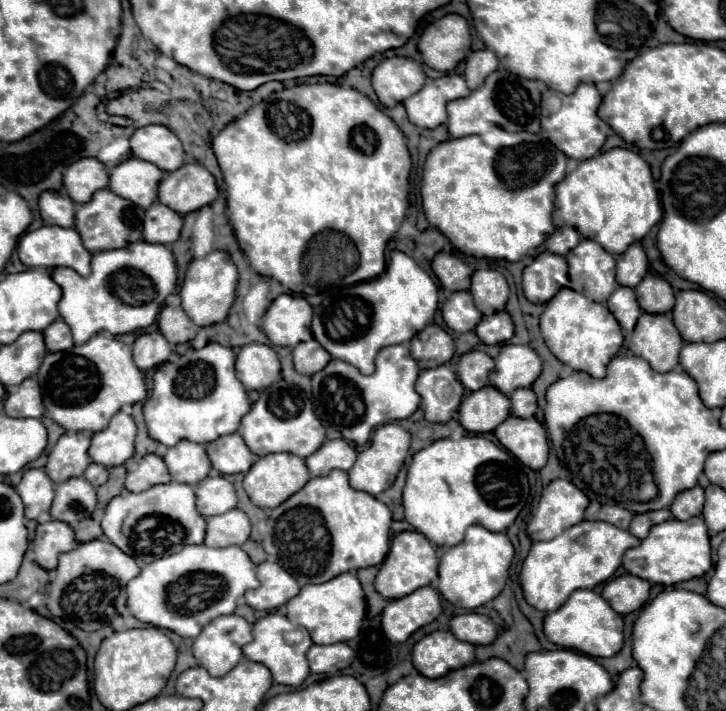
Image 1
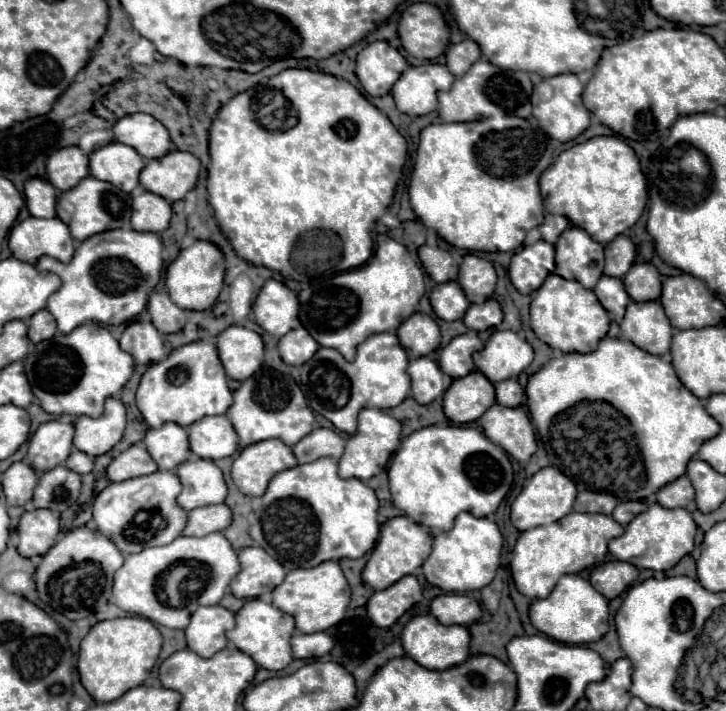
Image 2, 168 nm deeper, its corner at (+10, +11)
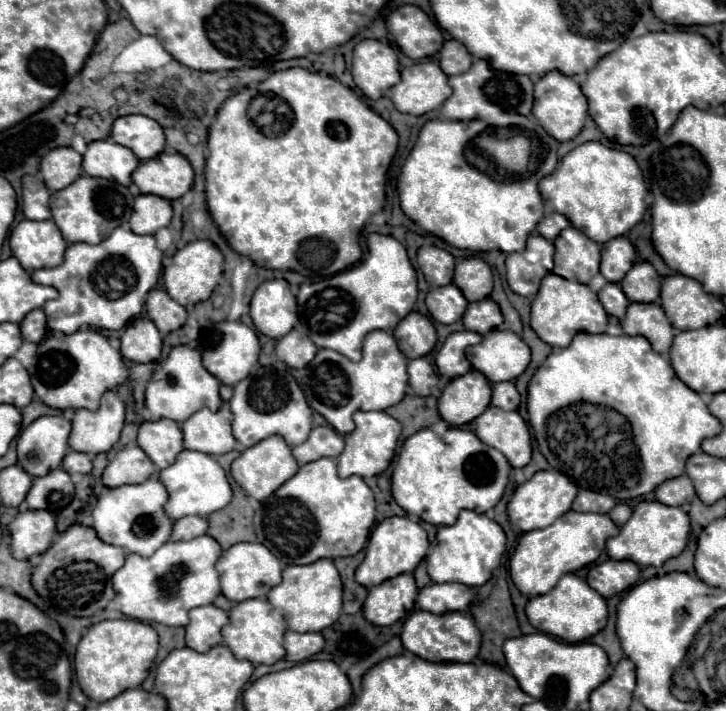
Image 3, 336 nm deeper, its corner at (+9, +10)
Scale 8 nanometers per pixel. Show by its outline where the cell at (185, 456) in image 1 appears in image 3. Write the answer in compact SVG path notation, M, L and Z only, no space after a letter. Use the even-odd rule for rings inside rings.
M167 418L157 422L143 422L139 426L137 444L157 468L171 466L171 462L175 462L175 454L183 450L183 432L177 422Z

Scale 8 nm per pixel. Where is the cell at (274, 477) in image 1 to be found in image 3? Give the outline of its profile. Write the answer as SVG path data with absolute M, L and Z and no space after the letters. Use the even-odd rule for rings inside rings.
M271 436L265 438L263 442L257 442L255 446L247 448L231 466L231 476L235 478L235 482L245 490L247 496L255 498L255 500L265 500L267 496L271 496L283 482L287 482L291 476L295 476L299 464L295 462L291 448L287 446L287 442L283 442L283 438L279 436Z

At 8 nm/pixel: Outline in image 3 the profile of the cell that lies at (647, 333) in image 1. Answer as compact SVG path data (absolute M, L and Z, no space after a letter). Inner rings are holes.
M631 302L621 326L625 334L645 336L651 342L651 348L659 354L669 352L675 336L673 326L667 322L667 316L663 314L663 308L659 304Z

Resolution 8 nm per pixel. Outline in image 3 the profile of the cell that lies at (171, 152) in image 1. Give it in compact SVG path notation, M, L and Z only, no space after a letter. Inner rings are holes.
M121 116L111 128L113 142L127 146L139 160L155 158L165 148L163 128L147 116Z

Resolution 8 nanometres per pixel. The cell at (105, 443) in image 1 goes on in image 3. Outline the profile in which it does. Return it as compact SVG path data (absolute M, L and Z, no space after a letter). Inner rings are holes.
M107 390L101 398L101 406L95 412L85 408L75 410L69 446L85 454L107 452L117 444L123 420L125 404L115 394L115 390Z

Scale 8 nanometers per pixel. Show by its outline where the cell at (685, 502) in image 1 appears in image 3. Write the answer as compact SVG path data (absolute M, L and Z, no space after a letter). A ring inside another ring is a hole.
M683 474L671 478L655 488L655 498L667 506L687 506L695 498L693 482Z

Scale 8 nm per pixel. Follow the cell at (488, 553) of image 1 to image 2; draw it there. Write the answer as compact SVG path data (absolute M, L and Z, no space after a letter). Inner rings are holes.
M460 513L454 521L454 527L446 533L438 533L432 543L432 553L422 565L424 577L430 585L440 587L450 593L468 593L486 587L500 565L502 551L502 533L496 523L488 519L478 519L470 513Z

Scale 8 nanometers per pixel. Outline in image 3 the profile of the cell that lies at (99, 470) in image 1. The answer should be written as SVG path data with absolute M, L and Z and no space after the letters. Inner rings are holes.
M71 450L63 458L63 470L67 470L69 474L75 474L75 472L87 474L87 472L91 472L91 456Z

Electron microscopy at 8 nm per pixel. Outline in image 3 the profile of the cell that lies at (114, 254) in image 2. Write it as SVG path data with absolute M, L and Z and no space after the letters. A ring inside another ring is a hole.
M121 226L95 246L69 244L61 266L31 272L33 282L53 286L59 292L55 300L43 306L49 330L63 334L73 334L83 326L121 330L131 318L141 314L147 292L159 280L161 260L163 252L157 248L153 236L139 236Z

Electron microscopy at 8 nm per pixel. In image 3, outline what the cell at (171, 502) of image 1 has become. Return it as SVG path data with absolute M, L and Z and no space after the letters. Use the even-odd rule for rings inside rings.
M149 478L139 486L109 488L99 496L93 508L93 528L107 544L143 556L153 554L171 536L171 520L163 514L163 502L167 502L167 490L163 490L163 484L157 478Z

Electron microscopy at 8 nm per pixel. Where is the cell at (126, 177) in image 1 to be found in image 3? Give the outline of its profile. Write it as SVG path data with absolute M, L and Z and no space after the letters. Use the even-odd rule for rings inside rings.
M111 138L95 140L83 154L83 172L97 178L111 178L123 186L131 184L131 174L139 166L139 160L131 150L111 142Z

